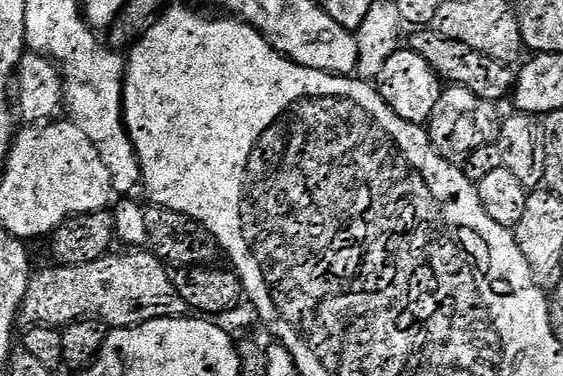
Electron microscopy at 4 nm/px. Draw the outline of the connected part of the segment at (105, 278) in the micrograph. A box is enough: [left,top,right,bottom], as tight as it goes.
[18,250,187,330]

